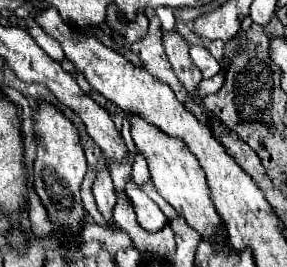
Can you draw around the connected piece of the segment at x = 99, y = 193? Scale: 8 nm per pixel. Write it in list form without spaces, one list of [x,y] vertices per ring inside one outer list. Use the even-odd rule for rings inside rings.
[[[104,157],[98,161],[96,181],[94,181],[92,193],[94,193],[94,199],[96,199],[96,207],[102,213],[108,227],[116,227],[116,221],[112,217],[112,209],[116,205],[116,191],[114,191],[114,185],[110,181],[110,175],[108,175],[108,171],[104,167]]]

